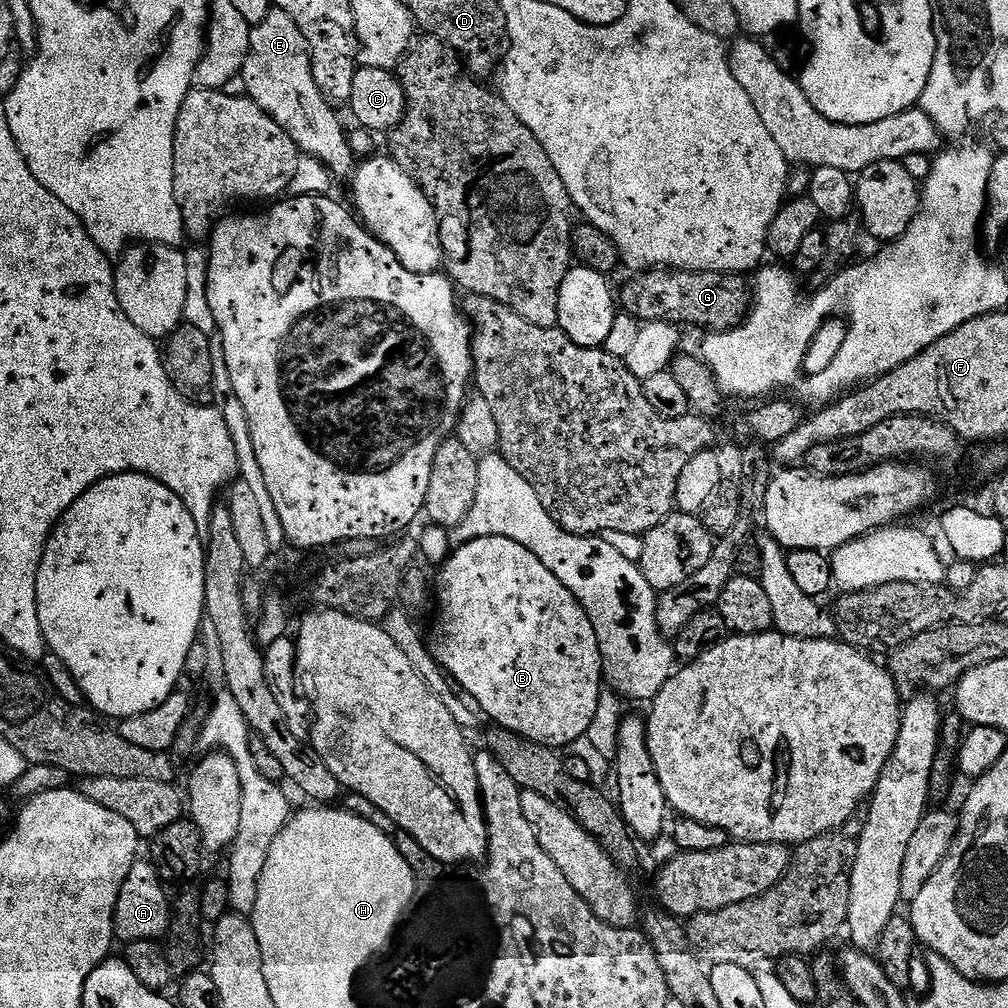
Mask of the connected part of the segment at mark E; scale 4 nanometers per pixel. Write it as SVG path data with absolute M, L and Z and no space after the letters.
M273 10L266 14L263 22L253 27L242 75L248 99L253 100L263 112L270 114L270 118L274 118L278 126L290 134L303 155L318 158L333 177L351 177L358 160L352 157L348 136L336 117L337 109L328 103L322 90L318 90L318 82L314 82L308 43L306 38L302 38L302 30L294 26L294 18L290 18L290 14Z

